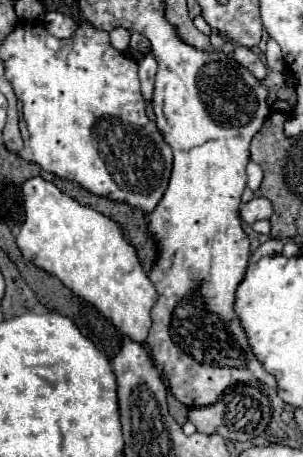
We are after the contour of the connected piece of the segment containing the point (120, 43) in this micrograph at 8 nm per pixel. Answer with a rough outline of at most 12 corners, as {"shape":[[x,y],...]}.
{"shape":[[116,27],[110,31],[114,49],[124,51],[130,43],[130,29]]}

